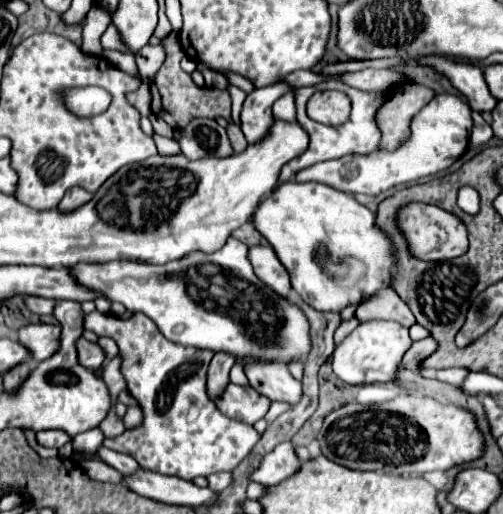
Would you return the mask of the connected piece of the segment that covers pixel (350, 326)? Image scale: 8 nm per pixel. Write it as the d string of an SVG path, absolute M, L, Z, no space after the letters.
M355 316L342 322L334 333L334 344L339 344L347 335L349 335L359 325Z

